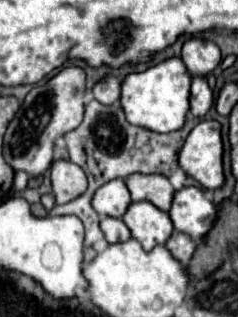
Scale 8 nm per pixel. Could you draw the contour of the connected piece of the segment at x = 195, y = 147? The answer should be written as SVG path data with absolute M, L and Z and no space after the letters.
M202 119L178 151L178 165L206 189L222 187L222 127L214 119Z

